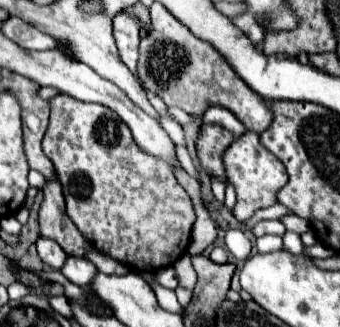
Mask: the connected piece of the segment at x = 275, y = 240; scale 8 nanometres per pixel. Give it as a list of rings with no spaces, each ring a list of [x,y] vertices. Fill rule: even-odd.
[[[262,236],[256,240],[258,252],[274,252],[282,248],[282,238],[280,236]]]

